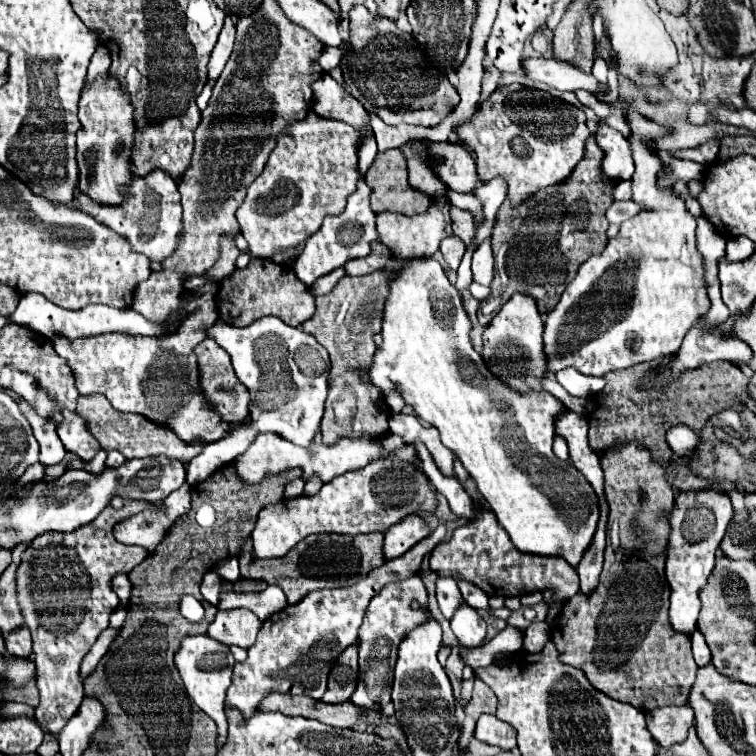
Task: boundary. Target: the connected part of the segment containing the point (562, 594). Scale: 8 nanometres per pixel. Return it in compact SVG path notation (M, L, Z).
M414 442L414 446L418 448L418 454L422 456L422 468L424 468L426 476L430 476L430 482L434 484L434 488L442 496L446 496L450 510L456 516L468 518L468 524L460 526L454 532L454 536L450 538L450 542L438 544L432 550L432 554L430 554L432 570L436 570L438 574L448 574L448 576L460 574L460 578L474 582L488 596L520 596L520 594L530 594L530 592L548 588L554 594L556 602L558 600L566 602L580 590L576 568L572 568L562 556L536 556L536 554L520 552L512 544L508 532L504 528L500 528L494 514L484 504L474 504L472 496L462 488L458 478L444 476L422 442Z

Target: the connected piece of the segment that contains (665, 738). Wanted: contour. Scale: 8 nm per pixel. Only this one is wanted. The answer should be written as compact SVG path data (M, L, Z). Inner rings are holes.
M690 706L656 708L646 712L646 720L650 734L668 748L686 738L688 728L694 724L694 712Z

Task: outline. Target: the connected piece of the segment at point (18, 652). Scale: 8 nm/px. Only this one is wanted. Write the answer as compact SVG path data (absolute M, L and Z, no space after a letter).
M21 627L10 632L10 634L6 636L5 647L11 656L31 657L33 651L30 630L27 627Z

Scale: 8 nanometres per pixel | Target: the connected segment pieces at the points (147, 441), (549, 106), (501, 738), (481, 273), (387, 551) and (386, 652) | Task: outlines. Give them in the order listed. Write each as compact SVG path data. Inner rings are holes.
M92 394L92 396L80 396L78 398L78 408L76 412L86 420L88 430L92 432L92 436L100 442L100 446L104 450L120 450L126 458L146 458L146 456L168 456L180 462L190 462L194 456L198 456L206 442L202 440L192 440L192 442L184 442L180 440L174 430L170 430L166 424L156 424L152 420L148 420L142 414L126 414L126 412L118 412L110 406L110 402L100 396L100 394Z
M522 84L496 88L490 94L490 98L480 106L474 120L464 124L458 134L476 152L476 170L478 170L480 182L486 184L492 178L504 178L506 190L508 190L506 198L512 202L512 206L518 206L524 200L532 198L538 190L564 184L574 172L576 164L584 158L586 140L590 138L586 116L580 108L570 106L558 98L552 98L540 90L530 90Z
M482 714L476 722L476 730L474 736L480 742L492 744L492 746L500 746L502 750L514 750L516 748L516 732L510 724L498 720L496 716L490 714Z
M482 242L472 258L472 278L478 284L490 286L494 280L494 258L490 250L490 242Z
M410 514L402 518L398 524L390 526L384 532L384 558L392 560L408 552L416 542L428 536L428 526L418 514Z
M410 576L398 584L388 584L388 588L382 588L378 596L370 602L364 622L360 626L358 636L358 650L360 650L360 680L352 694L352 702L360 708L382 708L390 702L390 690L394 680L394 664L396 664L396 652L402 638L416 628L424 614L412 610L412 604L418 602L422 608L428 606L426 588L418 576Z

